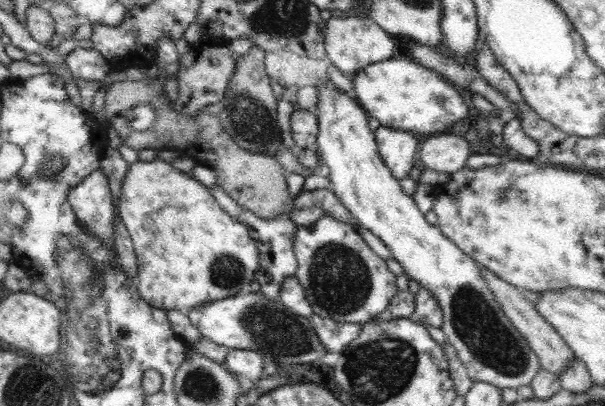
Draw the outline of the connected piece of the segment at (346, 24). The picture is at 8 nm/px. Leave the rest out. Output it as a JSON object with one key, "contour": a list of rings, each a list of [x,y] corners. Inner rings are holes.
{"contour":[[[331,16],[326,21],[324,46],[330,63],[347,77],[353,77],[355,72],[366,68],[371,63],[382,62],[398,55],[396,38],[383,31],[382,27],[367,16]]]}

